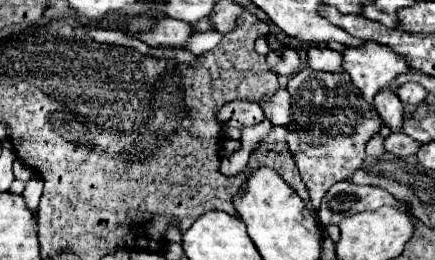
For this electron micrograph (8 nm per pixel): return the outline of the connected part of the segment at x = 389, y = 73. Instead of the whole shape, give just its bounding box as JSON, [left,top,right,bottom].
[342,41,412,110]

